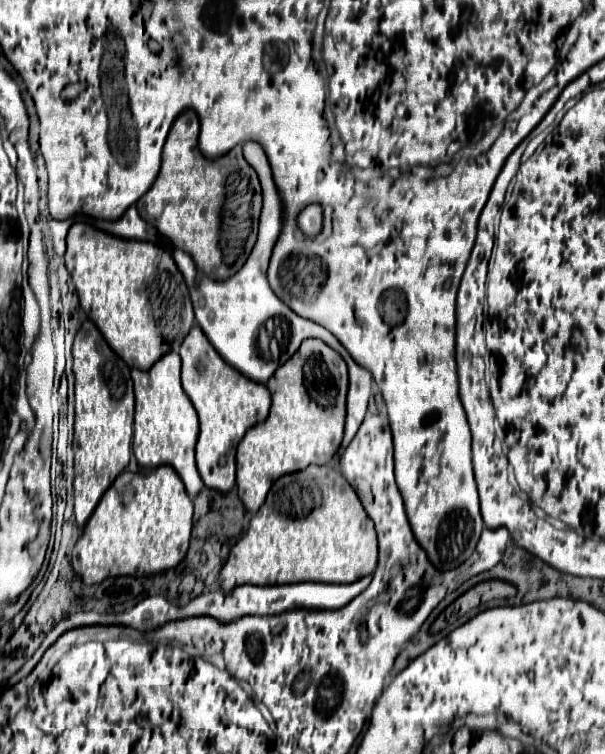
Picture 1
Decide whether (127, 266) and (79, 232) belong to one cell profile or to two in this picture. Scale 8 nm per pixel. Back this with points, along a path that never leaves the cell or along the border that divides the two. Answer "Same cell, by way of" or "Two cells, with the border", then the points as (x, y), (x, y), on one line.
Same cell, by way of (118, 261), (111, 255), (87, 229)

